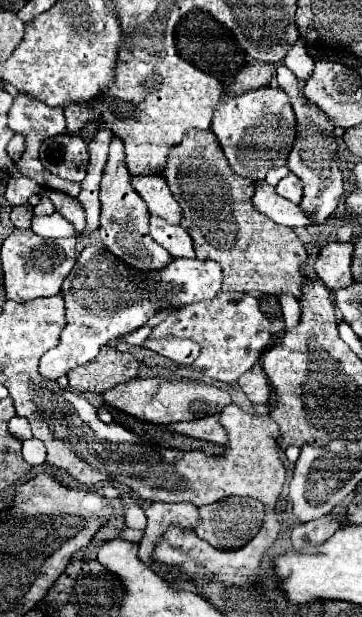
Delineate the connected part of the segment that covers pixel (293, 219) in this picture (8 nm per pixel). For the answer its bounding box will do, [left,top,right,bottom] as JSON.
[252,181,312,227]

